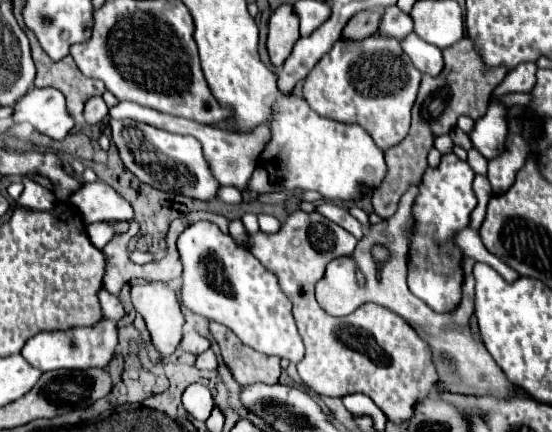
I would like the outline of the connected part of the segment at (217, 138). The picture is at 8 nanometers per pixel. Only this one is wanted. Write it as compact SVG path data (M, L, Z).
M120 101L116 107L110 109L110 117L114 119L134 119L140 123L150 123L152 127L170 131L170 133L180 133L180 135L192 135L202 143L202 149L206 153L206 159L210 161L210 169L214 169L214 177L218 177L218 181L222 185L230 185L240 189L242 193L248 191L248 183L252 177L252 171L258 165L258 157L262 153L262 149L266 147L266 143L270 141L270 129L266 125L258 125L248 133L238 133L238 131L226 131L226 129L218 129L212 125L202 125L190 119L182 119L182 117L172 117L172 115L164 115L160 111L154 111L150 107L142 107L138 103L128 103L128 101Z

